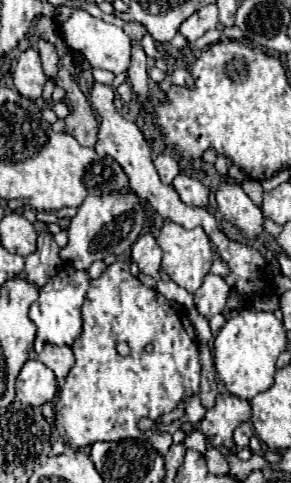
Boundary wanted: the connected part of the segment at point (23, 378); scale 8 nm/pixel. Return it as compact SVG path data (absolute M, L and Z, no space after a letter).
M28 360L16 378L16 398L22 404L38 408L56 396L54 372L38 360Z

